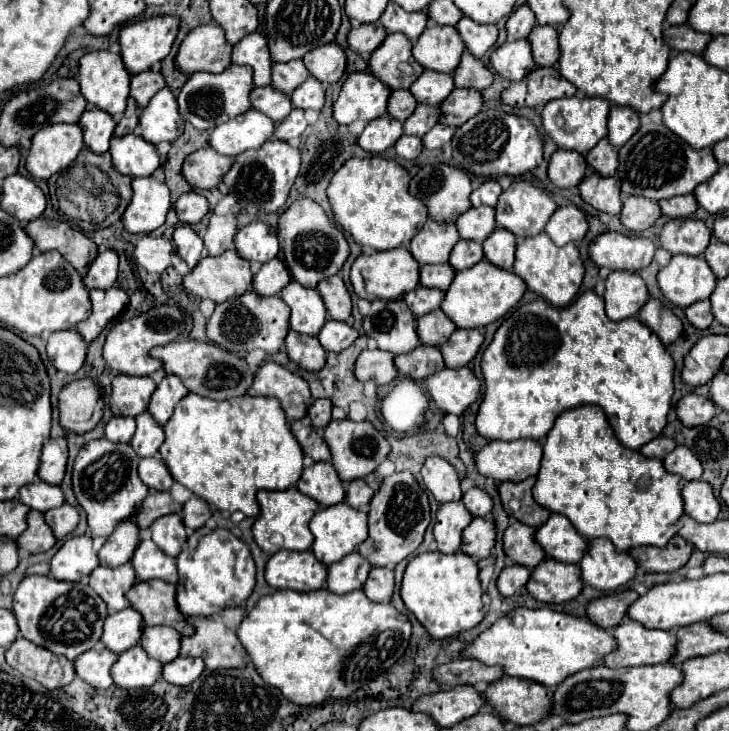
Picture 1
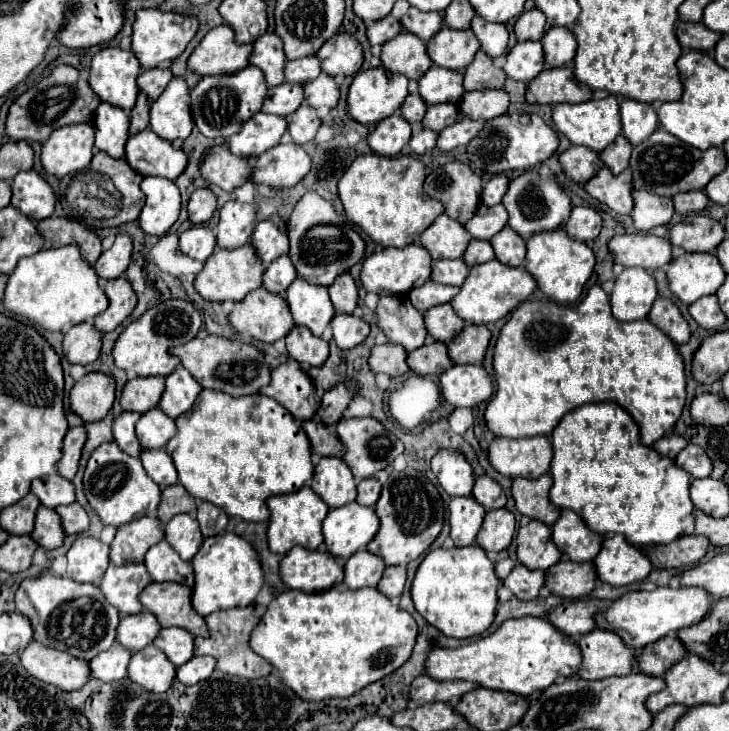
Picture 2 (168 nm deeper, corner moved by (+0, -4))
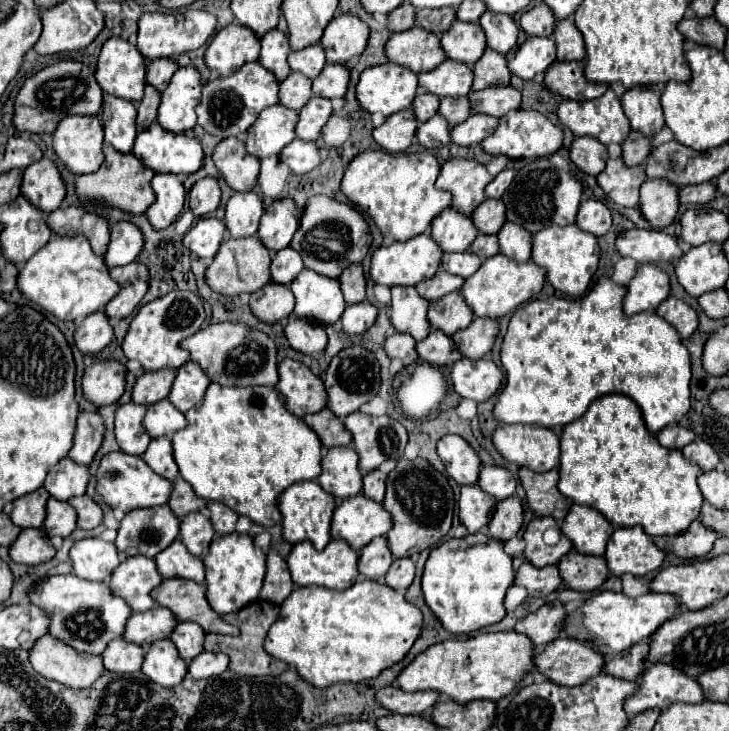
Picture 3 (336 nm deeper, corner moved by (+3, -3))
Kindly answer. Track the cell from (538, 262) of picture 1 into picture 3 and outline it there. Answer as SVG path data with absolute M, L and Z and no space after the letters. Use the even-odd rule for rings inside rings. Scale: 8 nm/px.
M577 224L543 228L533 236L533 262L547 268L547 280L553 288L569 296L583 296L599 266L597 236L581 230Z

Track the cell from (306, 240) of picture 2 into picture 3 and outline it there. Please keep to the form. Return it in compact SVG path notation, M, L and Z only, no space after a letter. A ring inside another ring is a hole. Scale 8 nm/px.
M313 196L305 208L291 246L303 256L305 268L311 268L327 278L339 278L349 264L357 264L365 258L371 242L373 236L369 224L355 208L351 208L349 204L341 204L335 198Z

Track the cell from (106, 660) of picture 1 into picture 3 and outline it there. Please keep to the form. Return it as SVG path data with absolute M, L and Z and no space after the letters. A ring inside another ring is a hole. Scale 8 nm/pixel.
M125 638L113 640L105 652L103 652L103 662L109 672L119 672L119 674L133 674L141 670L145 658L145 650L139 644L131 644Z

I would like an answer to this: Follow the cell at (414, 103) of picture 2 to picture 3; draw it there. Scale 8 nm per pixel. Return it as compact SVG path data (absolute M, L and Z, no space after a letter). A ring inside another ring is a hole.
M419 92L417 94L417 100L413 102L413 110L415 110L415 116L419 122L427 122L431 116L437 114L437 96L429 94L429 92Z

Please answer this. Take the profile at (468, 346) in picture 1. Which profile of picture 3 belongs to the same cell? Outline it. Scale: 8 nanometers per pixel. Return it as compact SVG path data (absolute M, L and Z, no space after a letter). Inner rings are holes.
M473 318L469 328L455 332L451 338L465 358L477 360L491 352L499 336L499 322L495 318Z

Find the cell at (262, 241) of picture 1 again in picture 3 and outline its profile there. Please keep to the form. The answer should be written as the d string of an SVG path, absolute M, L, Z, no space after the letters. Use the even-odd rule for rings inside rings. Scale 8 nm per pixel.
M291 198L275 200L261 216L257 236L271 252L289 246L295 230L299 228L299 210Z

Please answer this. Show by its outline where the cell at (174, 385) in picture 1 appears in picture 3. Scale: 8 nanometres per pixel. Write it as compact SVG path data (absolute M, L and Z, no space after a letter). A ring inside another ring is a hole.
M189 360L187 364L183 364L177 370L177 378L173 382L169 400L171 400L171 404L175 404L177 410L187 412L203 400L203 394L209 384L211 384L211 380L205 376L201 366L197 362Z

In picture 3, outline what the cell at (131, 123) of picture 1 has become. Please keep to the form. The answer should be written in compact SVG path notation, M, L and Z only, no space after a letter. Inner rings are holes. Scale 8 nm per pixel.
M145 86L145 96L137 104L137 130L143 132L157 120L157 108L161 104L161 94L153 86Z

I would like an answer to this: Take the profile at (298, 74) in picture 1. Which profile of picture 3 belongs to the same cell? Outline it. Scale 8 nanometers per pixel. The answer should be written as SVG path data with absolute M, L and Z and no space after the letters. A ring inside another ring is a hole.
M321 42L307 46L303 50L291 52L289 54L289 66L291 66L291 70L303 72L311 80L317 78L319 72L323 70L323 66L325 66L325 50L323 50Z

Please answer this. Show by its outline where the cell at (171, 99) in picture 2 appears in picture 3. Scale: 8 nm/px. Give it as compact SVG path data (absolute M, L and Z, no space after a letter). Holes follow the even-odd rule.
M195 66L179 68L161 96L157 122L177 134L189 134L197 124L195 108L201 100L201 74Z

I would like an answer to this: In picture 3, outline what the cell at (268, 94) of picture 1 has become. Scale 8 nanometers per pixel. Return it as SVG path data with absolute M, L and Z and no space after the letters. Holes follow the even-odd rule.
M291 72L279 86L279 102L293 110L301 110L311 94L311 80L301 72Z

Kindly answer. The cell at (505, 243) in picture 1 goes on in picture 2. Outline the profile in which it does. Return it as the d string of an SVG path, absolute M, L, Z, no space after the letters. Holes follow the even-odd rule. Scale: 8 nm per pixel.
M508 225L496 235L492 237L492 249L496 253L496 259L508 267L520 267L526 255L526 243L524 239L514 233L512 229L508 229Z

